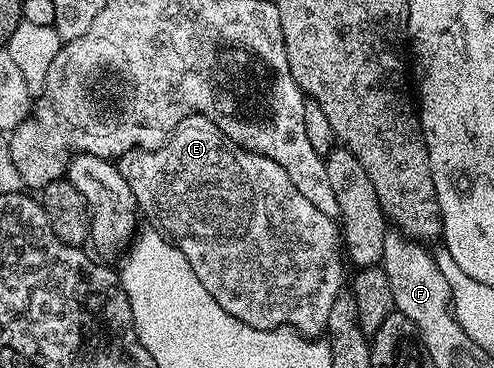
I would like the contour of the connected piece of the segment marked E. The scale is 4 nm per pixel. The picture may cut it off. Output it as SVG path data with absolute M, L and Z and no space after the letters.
M187 116L185 120L178 122L178 126L173 130L171 136L160 147L132 148L126 154L119 156L118 167L122 178L126 178L130 190L134 194L143 219L145 216L152 223L149 225L155 231L178 250L182 250L182 254L186 254L186 262L190 262L190 270L194 270L194 274L198 274L198 282L202 282L202 286L206 286L206 290L210 290L214 302L218 302L218 306L222 306L222 310L226 310L226 314L238 318L238 322L242 322L246 326L254 326L258 330L292 328L295 332L301 332L303 336L316 338L327 329L334 298L338 298L338 294L346 284L346 276L344 280L345 261L342 259L342 233L333 217L322 214L322 210L318 206L313 206L302 195L302 190L298 190L298 186L294 186L294 182L290 182L290 174L286 174L286 170L282 170L282 166L278 166L278 162L274 162L262 154L254 154L244 148L239 148L230 138L226 138L226 134L222 134L222 130L218 130L218 126L214 122L210 122L206 117Z

